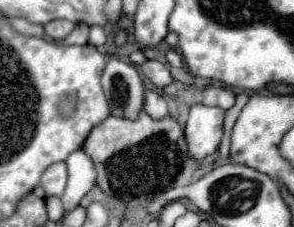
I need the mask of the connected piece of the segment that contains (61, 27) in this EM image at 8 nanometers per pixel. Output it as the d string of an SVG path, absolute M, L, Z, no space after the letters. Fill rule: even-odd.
M50 21L44 29L46 29L46 35L52 39L66 39L74 27L76 25L72 21Z

